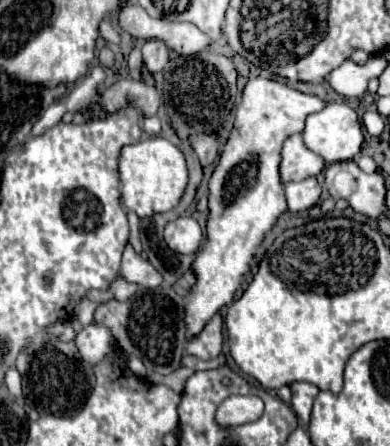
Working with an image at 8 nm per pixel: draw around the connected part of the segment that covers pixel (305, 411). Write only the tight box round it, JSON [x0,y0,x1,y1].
[290,382,320,426]

